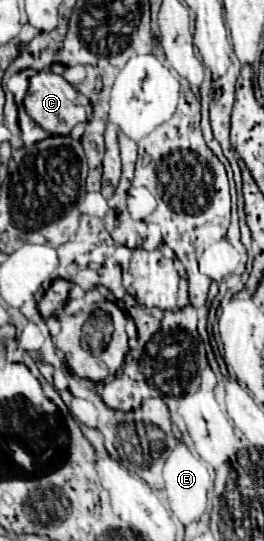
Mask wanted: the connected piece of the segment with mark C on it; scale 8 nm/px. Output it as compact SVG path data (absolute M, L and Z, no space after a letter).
M38 71L36 75L30 77L30 87L24 97L24 107L26 113L48 133L56 135L68 135L74 125L86 121L86 111L84 105L78 101L78 91L62 77L52 71Z

